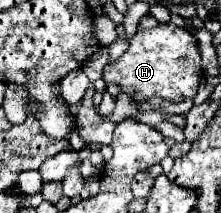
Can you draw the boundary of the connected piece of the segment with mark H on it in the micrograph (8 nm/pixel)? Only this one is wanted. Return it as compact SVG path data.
M159 23L153 29L135 33L135 37L129 41L129 49L119 59L103 67L103 81L117 83L121 91L133 97L137 103L149 99L151 95L161 95L173 103L193 99L201 79L203 67L195 35L173 23Z

